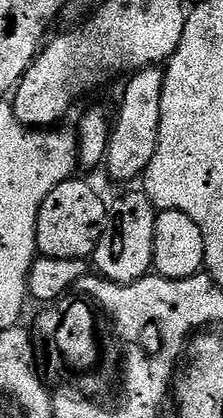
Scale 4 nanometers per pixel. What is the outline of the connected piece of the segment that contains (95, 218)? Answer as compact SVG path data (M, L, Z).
M80 176L67 178L42 204L38 212L38 224L36 225L36 249L43 257L57 258L58 260L78 260L79 258L88 260L93 257L98 248L98 240L102 240L104 225L108 219L109 203L104 202L104 198L88 182L83 182Z

